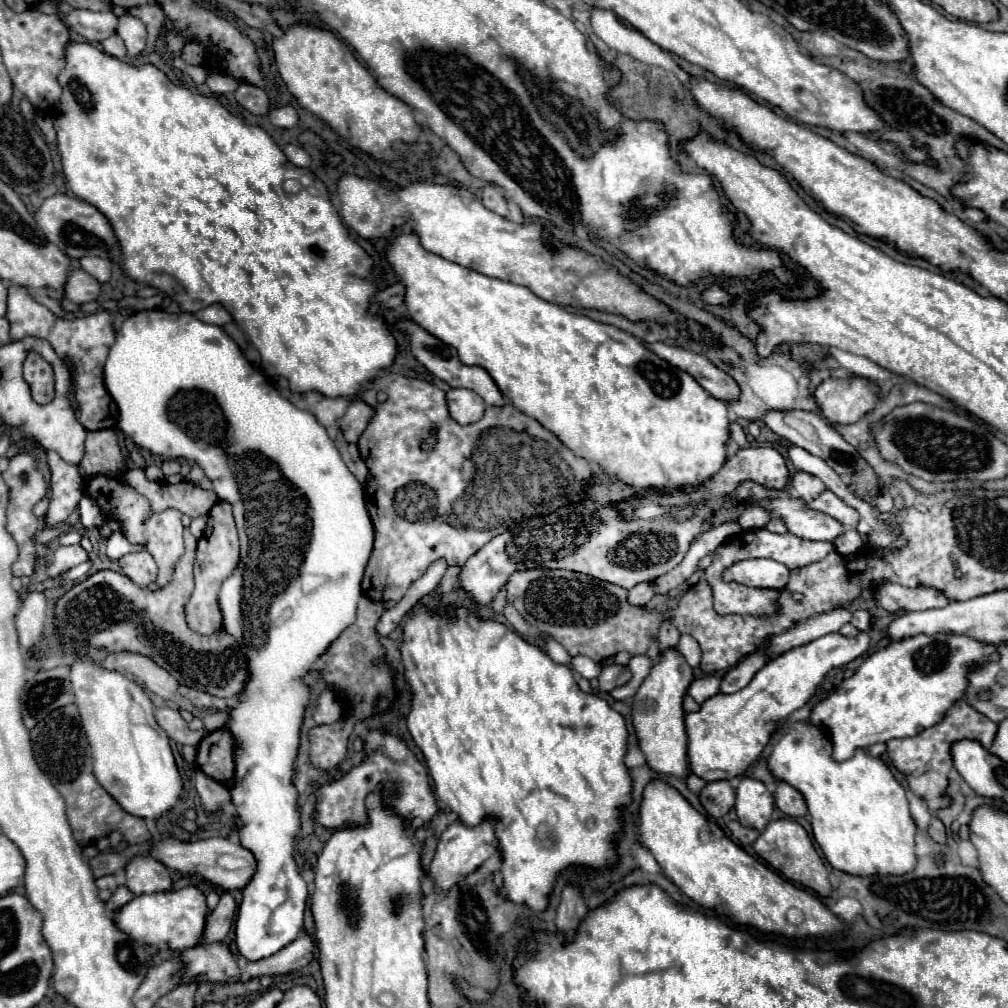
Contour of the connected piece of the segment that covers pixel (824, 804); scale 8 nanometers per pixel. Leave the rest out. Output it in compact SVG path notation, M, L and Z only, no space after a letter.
M812 722L782 724L774 732L778 734L778 742L770 746L768 770L776 780L788 782L804 796L812 816L814 838L826 860L834 868L858 876L898 876L910 872L916 864L916 826L908 810L906 792L890 768L864 748L858 748L852 758L836 762L826 730Z

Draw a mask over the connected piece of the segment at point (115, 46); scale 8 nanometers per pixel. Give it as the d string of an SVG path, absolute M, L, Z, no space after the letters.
M110 36L108 40L104 40L102 42L102 48L104 48L104 52L108 52L110 56L118 56L120 60L128 60L126 58L126 46L122 44L122 40L120 40L120 36Z

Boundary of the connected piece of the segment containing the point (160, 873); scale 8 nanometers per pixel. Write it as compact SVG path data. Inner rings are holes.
M136 856L132 858L126 868L126 888L132 894L146 894L146 892L170 892L172 880L164 864L150 856Z

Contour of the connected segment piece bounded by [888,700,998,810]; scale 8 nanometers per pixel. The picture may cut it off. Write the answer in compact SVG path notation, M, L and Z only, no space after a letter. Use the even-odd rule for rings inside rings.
M958 700L946 712L944 720L934 724L932 728L926 728L926 730L922 730L920 734L912 736L912 738L890 740L888 742L888 754L894 762L894 766L906 776L910 790L916 796L926 798L930 810L938 810L938 808L944 808L944 806L950 804L950 798L946 796L946 784L948 784L946 774L952 768L952 760L950 760L952 742L962 740L962 738L974 738L984 748L990 748L990 744L996 736L996 730L998 730L998 724L988 720L984 714L980 714L976 708L972 708L968 702Z

